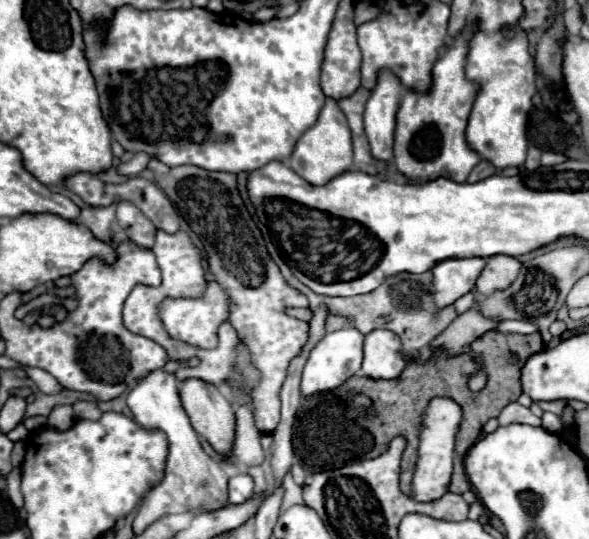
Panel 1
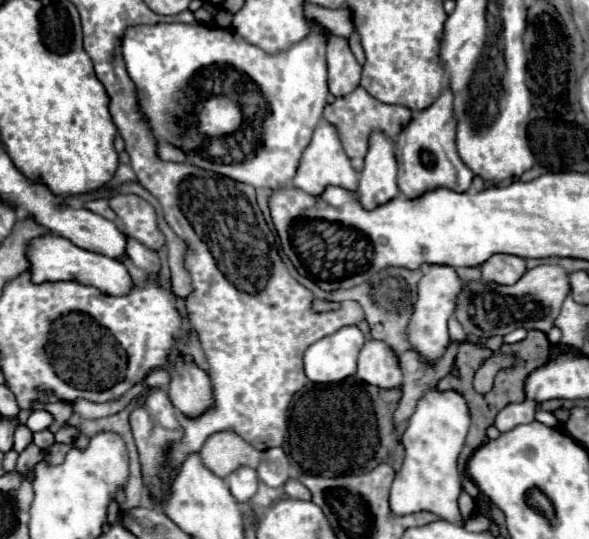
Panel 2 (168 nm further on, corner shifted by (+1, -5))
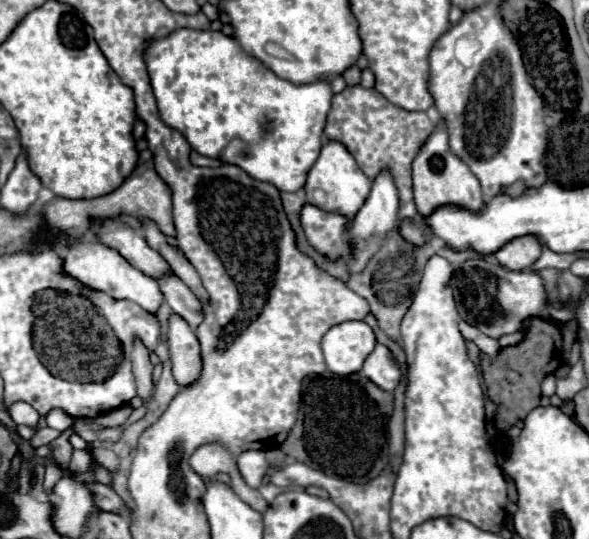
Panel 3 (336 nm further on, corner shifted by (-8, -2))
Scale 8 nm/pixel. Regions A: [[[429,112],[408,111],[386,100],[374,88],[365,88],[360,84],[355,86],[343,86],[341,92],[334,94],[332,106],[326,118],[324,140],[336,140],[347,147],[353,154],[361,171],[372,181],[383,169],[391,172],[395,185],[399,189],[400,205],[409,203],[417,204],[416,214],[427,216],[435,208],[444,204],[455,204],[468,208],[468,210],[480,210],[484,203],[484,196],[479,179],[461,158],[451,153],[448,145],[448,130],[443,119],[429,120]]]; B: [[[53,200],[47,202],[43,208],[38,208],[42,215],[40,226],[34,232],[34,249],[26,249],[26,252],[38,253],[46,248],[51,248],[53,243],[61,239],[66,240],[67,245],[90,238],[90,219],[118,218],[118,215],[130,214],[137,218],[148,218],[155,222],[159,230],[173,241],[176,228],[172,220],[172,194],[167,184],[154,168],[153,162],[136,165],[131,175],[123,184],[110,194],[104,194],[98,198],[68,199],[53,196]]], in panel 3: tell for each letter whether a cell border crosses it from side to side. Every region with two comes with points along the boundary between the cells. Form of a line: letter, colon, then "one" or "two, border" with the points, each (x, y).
A: two, border (436, 122), (432, 131), (422, 142), (412, 159), (412, 202)
B: one

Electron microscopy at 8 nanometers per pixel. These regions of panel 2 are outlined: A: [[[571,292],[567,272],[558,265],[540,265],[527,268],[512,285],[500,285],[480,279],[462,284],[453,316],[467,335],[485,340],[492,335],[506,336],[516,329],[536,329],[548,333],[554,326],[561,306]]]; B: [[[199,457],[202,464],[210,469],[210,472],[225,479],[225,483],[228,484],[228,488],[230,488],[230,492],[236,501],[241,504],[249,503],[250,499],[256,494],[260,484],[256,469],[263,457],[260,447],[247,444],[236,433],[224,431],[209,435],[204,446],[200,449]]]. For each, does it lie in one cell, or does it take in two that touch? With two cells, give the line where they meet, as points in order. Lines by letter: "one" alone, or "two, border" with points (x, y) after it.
A: one
B: two, border (255, 470), (251, 466), (241, 464), (224, 478)

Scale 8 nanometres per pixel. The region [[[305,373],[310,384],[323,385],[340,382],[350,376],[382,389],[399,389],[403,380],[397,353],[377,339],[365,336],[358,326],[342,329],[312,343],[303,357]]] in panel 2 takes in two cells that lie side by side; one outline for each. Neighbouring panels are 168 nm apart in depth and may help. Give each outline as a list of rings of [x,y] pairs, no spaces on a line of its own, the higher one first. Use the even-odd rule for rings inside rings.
[[[349,326],[312,343],[303,357],[310,384],[326,385],[355,376],[358,354],[367,340],[358,326]]]
[[[371,337],[360,349],[355,376],[382,389],[399,389],[403,380],[397,353],[384,341]]]

